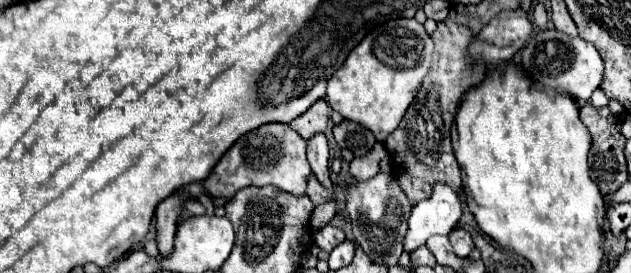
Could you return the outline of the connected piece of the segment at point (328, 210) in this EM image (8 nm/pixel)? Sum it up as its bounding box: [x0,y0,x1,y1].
[310,198,336,230]

